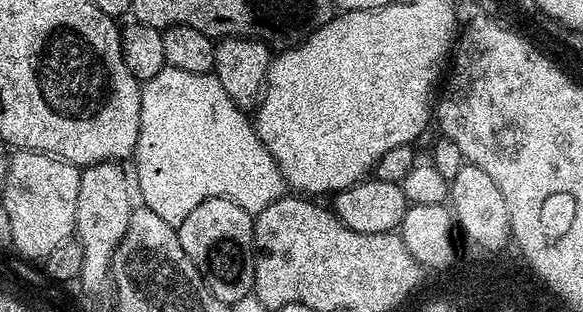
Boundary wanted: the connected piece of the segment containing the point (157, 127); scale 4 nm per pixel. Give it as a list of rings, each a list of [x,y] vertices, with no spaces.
[[[167,66],[156,74],[156,78],[145,81],[141,89],[140,134],[132,157],[132,165],[138,171],[136,192],[141,203],[164,222],[173,226],[182,224],[200,202],[221,196],[236,202],[236,206],[245,212],[256,214],[272,206],[272,202],[287,191],[282,171],[264,142],[260,142],[251,117],[228,98],[228,90],[220,86],[217,76],[209,72],[192,74],[188,70]]]

